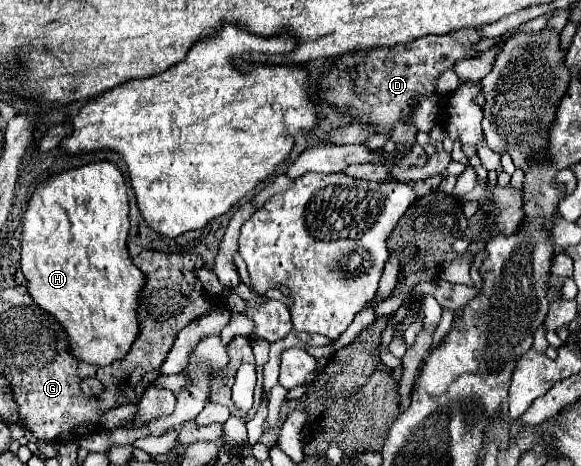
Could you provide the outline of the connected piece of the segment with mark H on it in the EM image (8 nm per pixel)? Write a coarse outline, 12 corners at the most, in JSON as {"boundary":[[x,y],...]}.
{"boundary":[[122,171],[38,183],[22,227],[28,293],[74,357],[122,359],[144,283]]}

